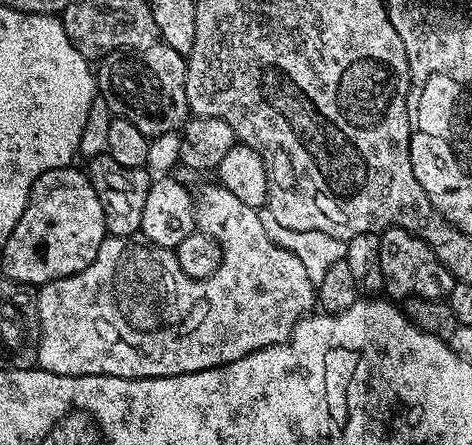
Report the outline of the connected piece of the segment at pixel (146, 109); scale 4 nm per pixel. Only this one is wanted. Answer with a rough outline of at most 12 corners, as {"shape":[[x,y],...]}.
{"shape":[[159,43],[110,53],[96,89],[151,139],[181,130],[187,58]]}

